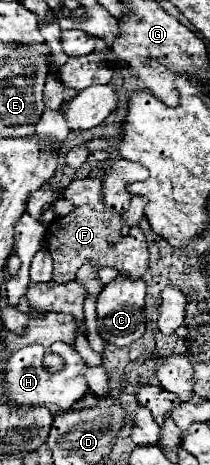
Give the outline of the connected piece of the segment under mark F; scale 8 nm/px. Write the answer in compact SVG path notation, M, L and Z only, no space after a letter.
M93 177L71 181L67 185L65 197L73 201L75 211L67 217L55 219L47 227L45 241L53 257L53 281L57 283L73 281L77 269L85 261L95 261L101 267L113 267L123 275L131 275L133 279L143 277L143 273L149 267L149 251L147 251L147 241L143 231L139 227L133 227L127 237L121 235L121 227L123 227L121 215L103 207L101 183L103 183L101 179L93 179Z

